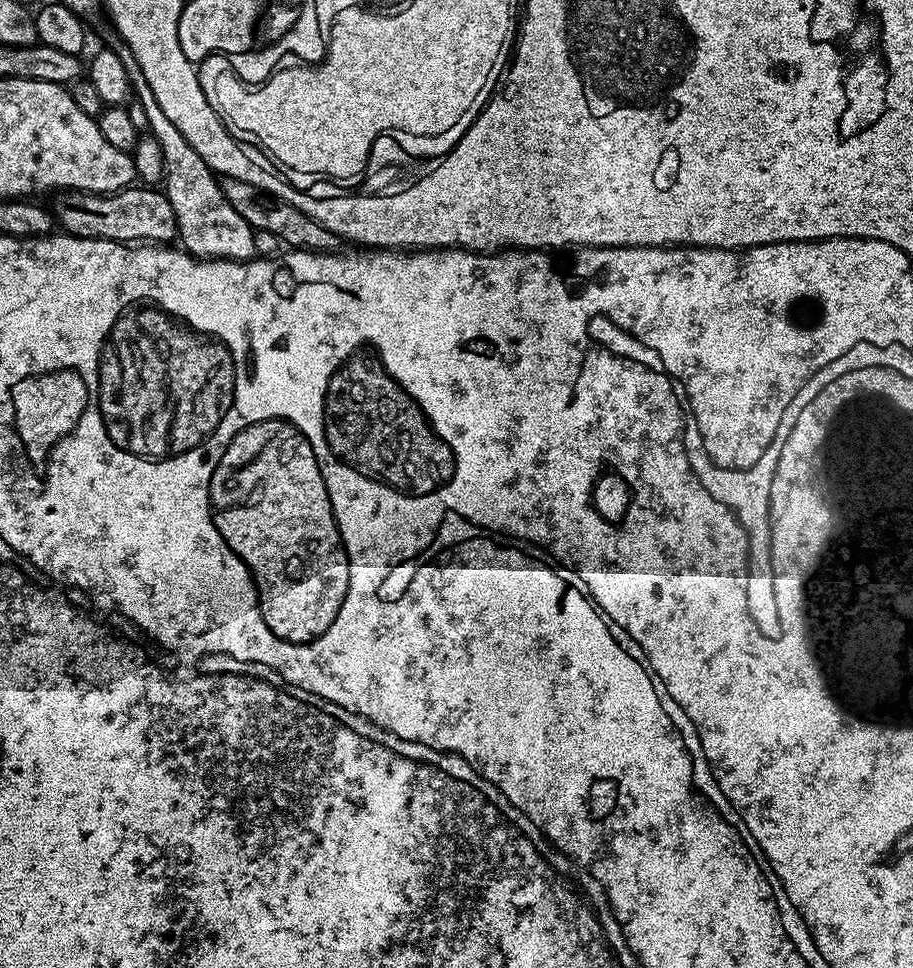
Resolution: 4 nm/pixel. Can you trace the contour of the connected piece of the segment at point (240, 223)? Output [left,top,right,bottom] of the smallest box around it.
[162,138,257,260]

